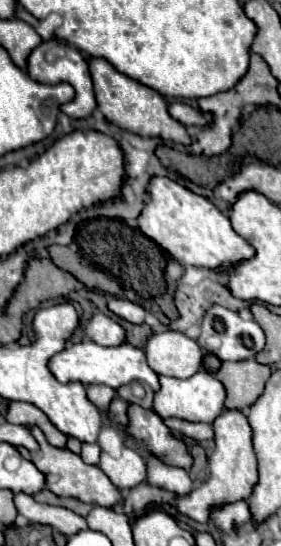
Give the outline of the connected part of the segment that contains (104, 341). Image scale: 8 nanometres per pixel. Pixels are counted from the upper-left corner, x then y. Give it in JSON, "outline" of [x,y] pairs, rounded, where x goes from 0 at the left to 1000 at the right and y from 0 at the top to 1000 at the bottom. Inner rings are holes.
{"outline":[[[338,566],[331,584],[317,588],[317,595],[302,599],[302,610],[324,625],[338,625],[345,632],[367,632],[367,636],[423,636],[423,632],[452,628],[445,603],[409,584],[367,577],[345,566]]]}

